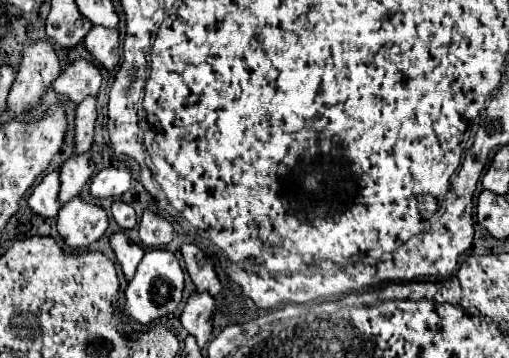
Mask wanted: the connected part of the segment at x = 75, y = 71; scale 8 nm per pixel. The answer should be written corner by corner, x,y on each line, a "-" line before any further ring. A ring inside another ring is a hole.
77,58
73,64
69,64
53,82
53,88
79,104
89,94
97,94
101,86
101,68
85,58

